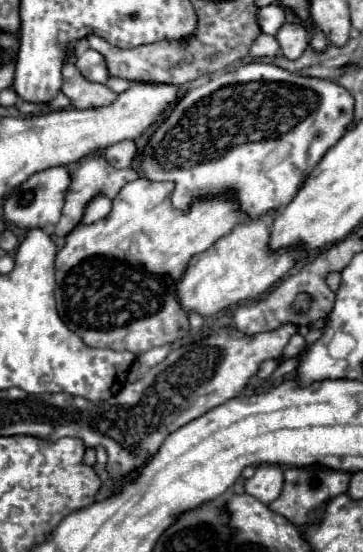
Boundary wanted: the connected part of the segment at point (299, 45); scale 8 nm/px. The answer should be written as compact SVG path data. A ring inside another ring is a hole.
M285 23L279 33L277 33L277 41L281 47L281 53L287 59L299 59L301 53L307 49L307 29L301 23Z

